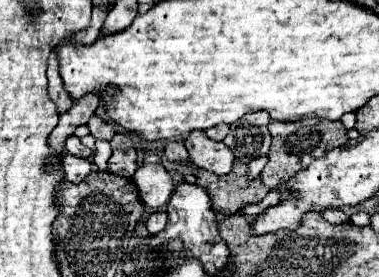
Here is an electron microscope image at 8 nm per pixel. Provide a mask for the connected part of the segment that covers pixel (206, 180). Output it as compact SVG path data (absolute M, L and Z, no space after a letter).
M234 163L234 169L224 175L224 177L218 177L214 173L200 173L198 175L198 185L204 187L208 191L208 195L212 199L220 197L220 205L212 205L212 209L216 213L222 213L222 215L232 215L236 213L238 209L250 205L250 203L258 203L266 197L266 185L256 179L250 181L246 179L246 171L248 167L242 165L242 163Z

